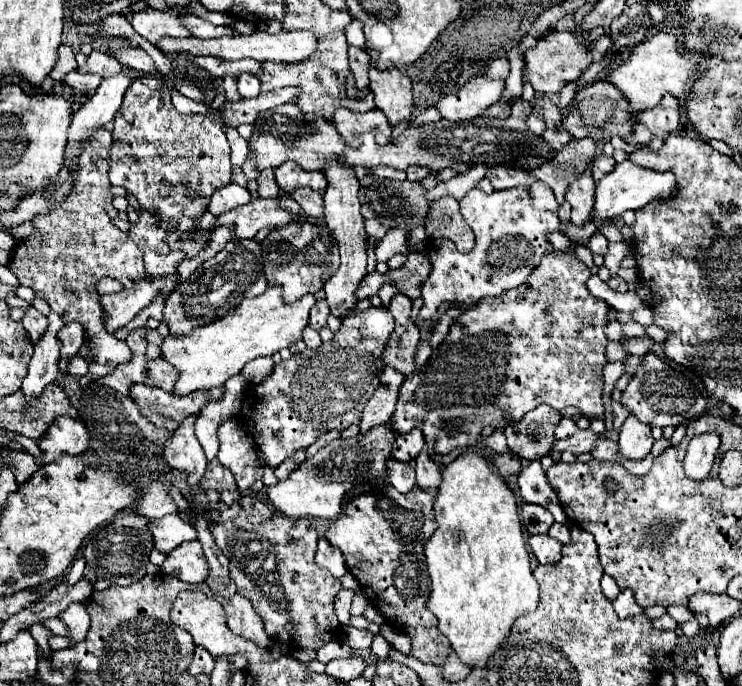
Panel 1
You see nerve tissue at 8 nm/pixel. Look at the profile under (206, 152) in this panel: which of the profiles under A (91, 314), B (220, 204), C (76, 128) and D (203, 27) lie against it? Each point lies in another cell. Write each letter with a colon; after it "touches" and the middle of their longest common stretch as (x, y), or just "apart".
A: touches (110, 159)
B: touches (214, 192)
C: touches (122, 97)
D: apart

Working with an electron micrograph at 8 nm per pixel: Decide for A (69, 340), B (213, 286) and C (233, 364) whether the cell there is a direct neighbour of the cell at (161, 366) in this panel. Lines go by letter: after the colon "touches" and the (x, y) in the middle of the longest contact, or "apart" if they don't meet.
A: apart
B: apart
C: touches (175, 368)

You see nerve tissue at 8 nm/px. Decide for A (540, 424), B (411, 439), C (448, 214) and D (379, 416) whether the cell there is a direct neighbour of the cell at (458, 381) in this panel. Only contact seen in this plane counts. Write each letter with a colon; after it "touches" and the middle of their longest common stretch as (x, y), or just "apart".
A: touches (530, 411)
B: touches (419, 430)
C: apart
D: touches (397, 399)

